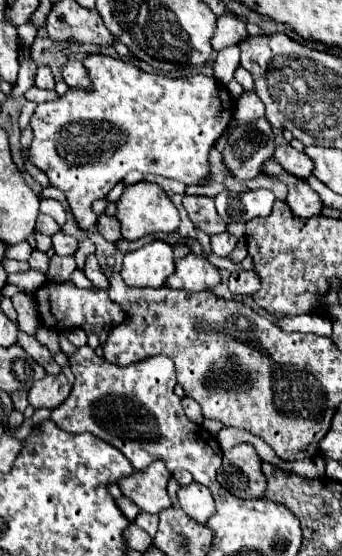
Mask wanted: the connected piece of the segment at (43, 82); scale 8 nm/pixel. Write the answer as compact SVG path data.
M41 66L38 68L35 85L40 89L54 89L55 80L52 72L48 66Z

